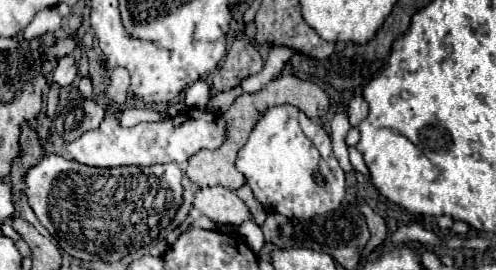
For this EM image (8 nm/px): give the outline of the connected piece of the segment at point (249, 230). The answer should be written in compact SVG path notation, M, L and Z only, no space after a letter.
M251 219L243 221L243 223L239 225L239 235L245 239L245 243L247 243L255 253L259 253L259 251L261 251L261 247L263 247L265 239L263 239L261 227L259 227L255 221L251 221Z

